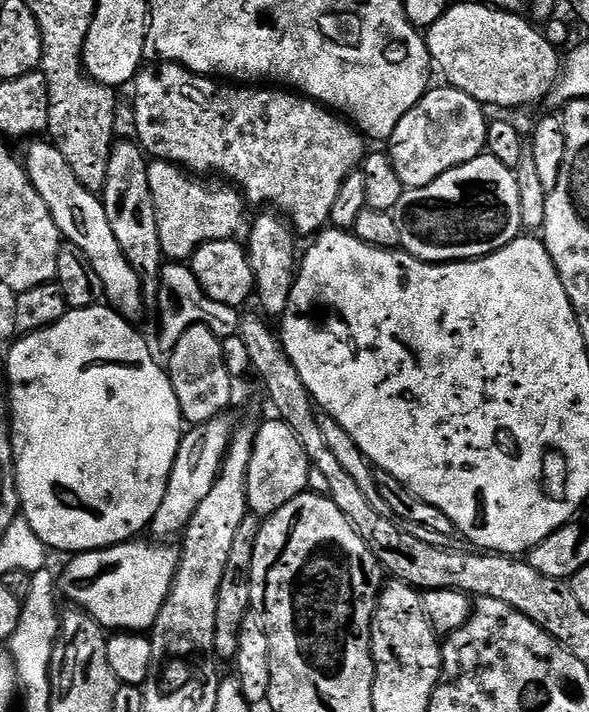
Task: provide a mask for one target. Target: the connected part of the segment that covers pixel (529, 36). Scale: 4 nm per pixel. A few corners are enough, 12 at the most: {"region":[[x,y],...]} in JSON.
{"region":[[453,3],[432,63],[478,103],[524,108],[560,79],[531,19]]}

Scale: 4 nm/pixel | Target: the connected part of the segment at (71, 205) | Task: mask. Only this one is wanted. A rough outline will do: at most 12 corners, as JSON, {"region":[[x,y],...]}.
{"region":[[47,139],[22,156],[67,243],[130,321],[146,312],[138,274],[103,199]]}

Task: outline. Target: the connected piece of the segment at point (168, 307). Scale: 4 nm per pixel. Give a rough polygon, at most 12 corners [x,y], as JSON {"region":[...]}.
{"region":[[184,262],[160,271],[154,313],[168,354],[195,324],[235,336],[237,309],[214,302]]}

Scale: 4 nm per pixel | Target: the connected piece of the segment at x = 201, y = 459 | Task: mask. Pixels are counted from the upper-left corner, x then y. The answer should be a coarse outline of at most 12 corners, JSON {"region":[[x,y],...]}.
{"region":[[234,424],[189,427],[150,532],[179,537],[220,473]]}

